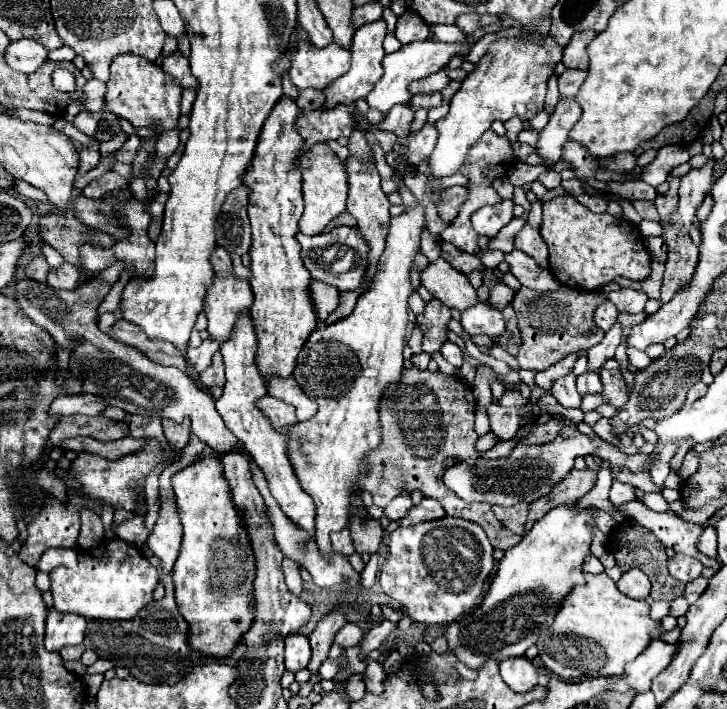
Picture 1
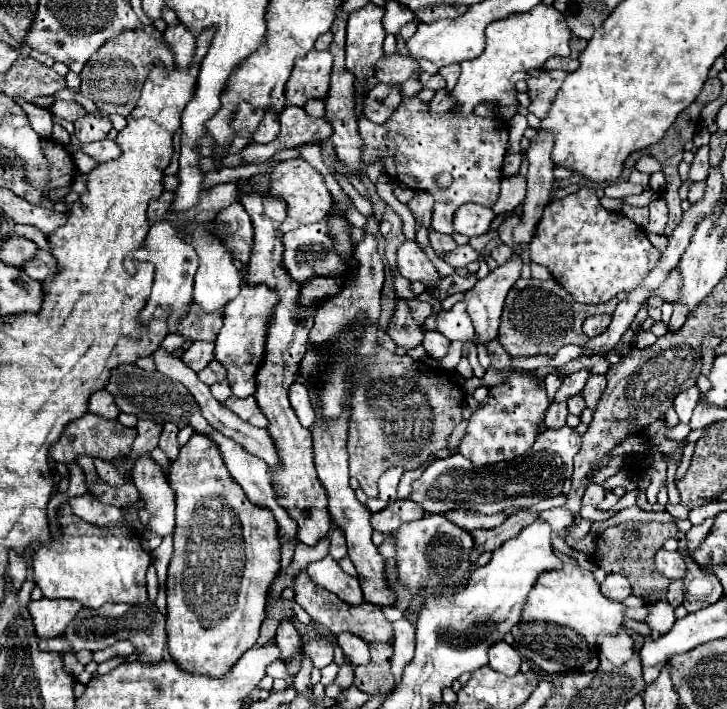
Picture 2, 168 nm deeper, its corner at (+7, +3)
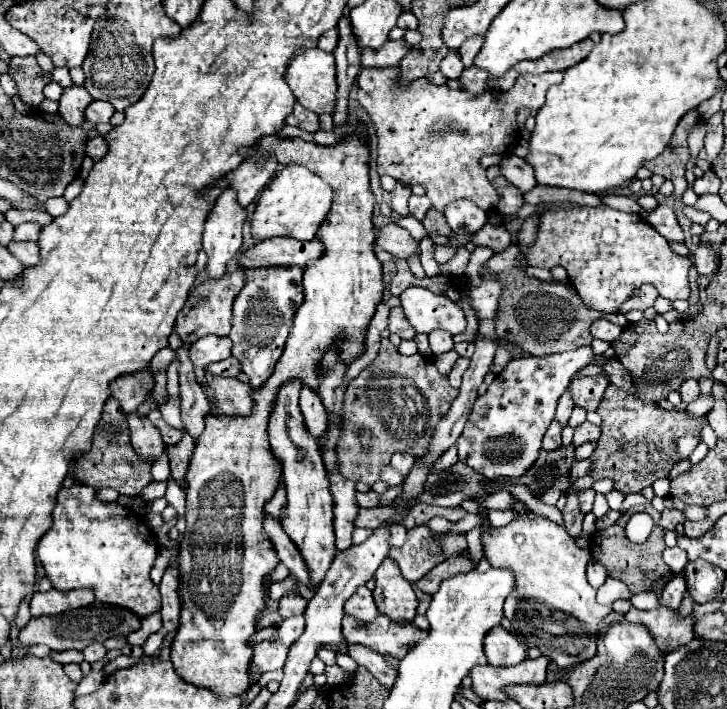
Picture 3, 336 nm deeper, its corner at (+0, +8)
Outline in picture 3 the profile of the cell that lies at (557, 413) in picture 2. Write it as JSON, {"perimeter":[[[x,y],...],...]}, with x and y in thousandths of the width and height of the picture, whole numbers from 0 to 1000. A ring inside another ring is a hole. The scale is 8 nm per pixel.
{"perimeter":[[[761,592],[758,601],[755,601],[755,606],[752,606],[752,612],[750,612],[750,618],[747,618],[747,632],[750,635],[769,632],[769,626],[772,626],[772,606],[774,606],[772,595]]]}

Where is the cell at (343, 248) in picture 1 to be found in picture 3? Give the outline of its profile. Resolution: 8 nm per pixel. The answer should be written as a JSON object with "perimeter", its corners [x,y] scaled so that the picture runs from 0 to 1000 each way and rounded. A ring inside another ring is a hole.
{"perimeter":[[[398,333],[367,336],[331,358],[331,375],[340,378],[420,378],[428,367],[439,367],[444,361],[444,341],[439,336],[431,339],[406,339]]]}

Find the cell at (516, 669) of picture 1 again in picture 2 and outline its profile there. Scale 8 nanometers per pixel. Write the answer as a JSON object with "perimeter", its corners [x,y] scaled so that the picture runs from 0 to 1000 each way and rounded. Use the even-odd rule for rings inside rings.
{"perimeter":[[[685,904],[682,910],[677,910],[677,915],[671,915],[671,938],[693,952],[710,952],[715,946],[715,924],[710,921],[710,915],[704,910],[699,910],[696,904]]]}

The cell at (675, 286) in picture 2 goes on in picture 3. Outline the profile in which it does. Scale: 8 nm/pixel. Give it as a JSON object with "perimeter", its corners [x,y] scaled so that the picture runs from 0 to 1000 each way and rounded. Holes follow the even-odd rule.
{"perimeter":[[[832,288],[821,293],[794,291],[747,299],[739,339],[728,353],[728,372],[741,378],[774,375],[799,423],[810,434],[829,440],[849,440],[849,434],[868,417],[871,406],[884,401],[898,401],[906,417],[920,423],[945,423],[950,415],[950,367],[928,358],[917,339],[912,339],[912,333],[879,302],[851,299]]]}

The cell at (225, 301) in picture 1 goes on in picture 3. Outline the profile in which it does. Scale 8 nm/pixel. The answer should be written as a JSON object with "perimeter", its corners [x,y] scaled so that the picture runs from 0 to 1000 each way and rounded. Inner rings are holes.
{"perimeter":[[[307,268],[285,305],[279,327],[279,353],[285,355],[287,395],[301,395],[312,384],[312,370],[326,361],[334,344],[334,310],[340,299],[323,288],[323,276]]]}

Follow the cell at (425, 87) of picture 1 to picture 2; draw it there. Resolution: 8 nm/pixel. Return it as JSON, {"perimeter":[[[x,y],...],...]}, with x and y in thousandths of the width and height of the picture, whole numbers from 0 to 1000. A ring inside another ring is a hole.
{"perimeter":[[[550,75],[528,78],[517,92],[517,111],[525,117],[545,117],[553,120],[558,111],[567,109],[569,97],[575,94],[572,86],[564,80],[556,80]]]}

